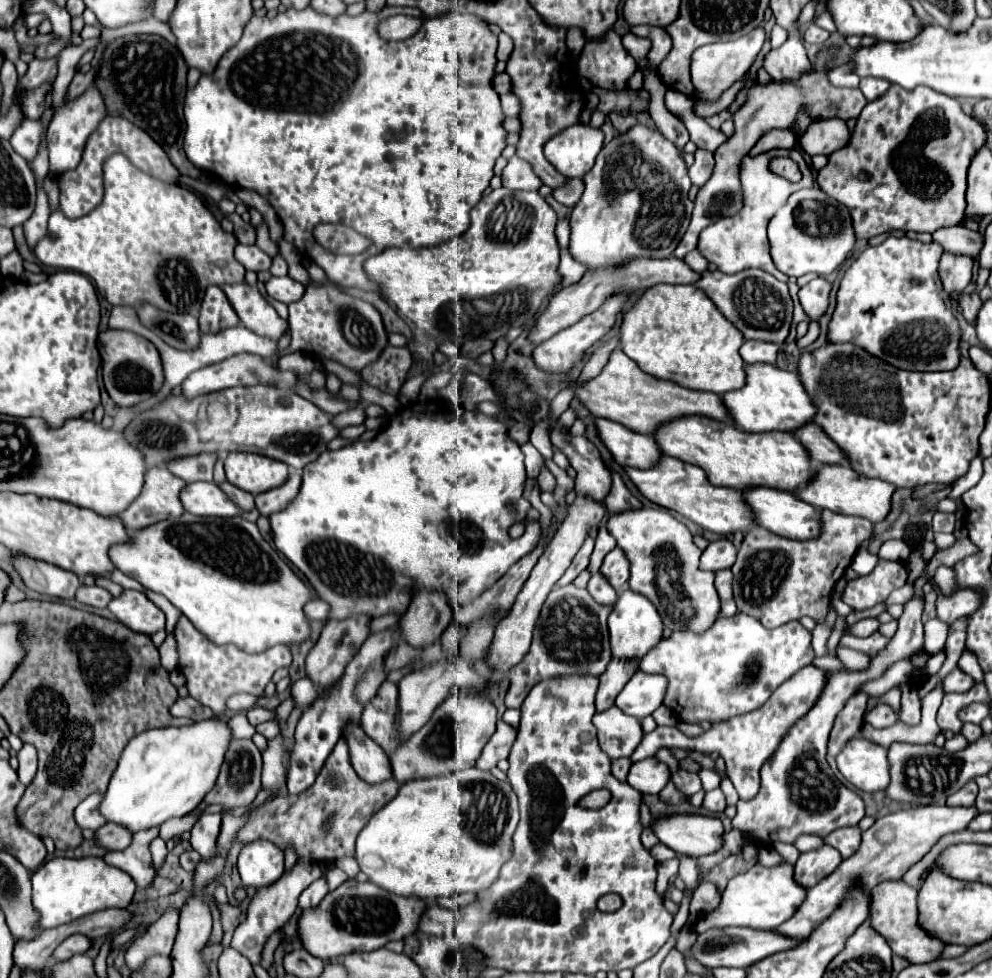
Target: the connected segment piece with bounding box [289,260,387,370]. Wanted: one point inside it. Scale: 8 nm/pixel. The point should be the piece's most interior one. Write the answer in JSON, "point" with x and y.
{"point":[327,321]}

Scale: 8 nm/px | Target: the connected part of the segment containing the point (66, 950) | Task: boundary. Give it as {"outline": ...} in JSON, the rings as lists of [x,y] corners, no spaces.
{"outline":[[[73,934],[69,938],[65,938],[53,952],[53,958],[55,960],[67,960],[71,958],[73,954],[79,954],[79,952],[85,952],[87,948],[91,946],[91,940],[83,934]]]}

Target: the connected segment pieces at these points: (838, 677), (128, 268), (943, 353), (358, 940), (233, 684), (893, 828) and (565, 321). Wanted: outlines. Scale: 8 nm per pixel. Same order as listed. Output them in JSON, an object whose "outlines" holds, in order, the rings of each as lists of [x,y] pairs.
{"outlines":[[[[913,596],[905,604],[903,616],[897,620],[899,628],[895,636],[889,640],[885,648],[881,648],[869,662],[865,670],[829,670],[827,682],[821,690],[821,696],[795,726],[781,738],[779,748],[773,752],[769,762],[761,766],[761,790],[757,798],[749,802],[737,802],[737,816],[733,818],[733,828],[741,828],[753,834],[755,842],[759,844],[773,844],[777,840],[791,844],[799,834],[819,834],[827,836],[829,832],[843,828],[843,826],[857,826],[859,820],[865,816],[863,800],[857,792],[845,788],[835,774],[831,772],[825,754],[827,754],[827,738],[833,728],[833,720],[837,712],[845,706],[845,702],[857,694],[857,690],[869,682],[881,678],[889,666],[897,660],[909,658],[923,650],[925,630],[921,622],[923,600]]],[[[113,154],[105,160],[103,164],[103,186],[105,186],[105,194],[103,194],[103,200],[97,208],[93,208],[89,214],[81,216],[81,218],[67,218],[61,208],[57,208],[51,216],[49,216],[49,224],[47,224],[47,234],[35,244],[33,252],[35,256],[41,260],[43,266],[55,266],[55,268],[65,268],[65,270],[75,270],[75,272],[81,272],[85,276],[89,276],[93,280],[93,284],[97,286],[99,294],[113,306],[137,306],[137,302],[153,302],[153,306],[161,308],[161,310],[169,310],[169,312],[187,312],[187,314],[193,314],[193,316],[199,316],[199,308],[201,308],[201,302],[203,302],[203,296],[205,296],[205,290],[207,286],[211,284],[217,284],[221,286],[223,282],[241,282],[243,276],[245,276],[245,268],[235,260],[233,256],[233,248],[237,244],[235,236],[233,234],[227,234],[221,224],[215,220],[215,216],[205,208],[205,204],[187,188],[183,186],[177,186],[177,184],[169,184],[169,182],[163,182],[163,180],[157,180],[149,174],[145,174],[143,170],[139,170],[137,166],[133,166],[133,162],[129,158],[125,158],[123,154]]],[[[887,238],[883,244],[875,248],[867,248],[859,254],[859,258],[847,268],[839,290],[837,290],[837,306],[829,322],[827,342],[851,342],[853,346],[863,348],[871,356],[909,372],[943,372],[955,370],[961,360],[959,342],[961,328],[959,320],[953,316],[951,298],[945,294],[943,282],[939,278],[939,258],[943,248],[937,242],[923,244],[919,240],[903,238]]],[[[347,880],[329,892],[313,910],[305,910],[299,918],[299,936],[303,948],[321,960],[339,958],[353,952],[371,952],[383,948],[391,940],[403,940],[419,928],[425,902],[419,898],[401,898],[389,894],[373,882]]],[[[181,616],[175,626],[175,638],[179,644],[177,646],[179,670],[187,680],[185,686],[189,690],[189,696],[193,696],[203,706],[211,708],[215,716],[221,716],[227,712],[225,702],[233,694],[247,692],[253,696],[263,696],[263,690],[269,684],[275,670],[291,666],[291,652],[287,646],[273,646],[261,654],[251,656],[237,650],[235,646],[217,646],[209,642],[185,616]]],[[[915,806],[875,820],[875,824],[863,832],[863,842],[857,854],[845,858],[837,866],[837,870],[825,876],[817,886],[809,888],[807,898],[797,910],[797,914],[789,922],[783,922],[777,930],[787,936],[809,936],[819,924],[823,924],[829,918],[829,914],[833,914],[841,906],[841,902],[845,902],[851,896],[853,890],[857,890],[857,886],[861,886],[861,892],[865,890],[865,894],[869,896],[871,888],[879,882],[899,880],[909,870],[909,866],[919,862],[943,834],[967,828],[975,814],[975,806]]],[[[673,256],[665,258],[665,260],[635,258],[629,266],[621,266],[621,270],[585,272],[585,276],[577,284],[573,284],[565,290],[559,290],[557,294],[551,296],[551,300],[549,300],[547,308],[543,310],[543,314],[539,316],[537,324],[527,334],[527,340],[533,344],[545,342],[545,338],[551,338],[553,334],[561,332],[565,326],[571,326],[573,322],[579,322],[585,314],[597,310],[597,306],[601,306],[601,302],[605,302],[607,294],[611,294],[613,290],[639,290],[639,288],[651,288],[653,284],[661,284],[661,282],[695,284],[697,280],[699,280],[699,274],[695,270],[691,270],[683,260],[677,260]]]]}

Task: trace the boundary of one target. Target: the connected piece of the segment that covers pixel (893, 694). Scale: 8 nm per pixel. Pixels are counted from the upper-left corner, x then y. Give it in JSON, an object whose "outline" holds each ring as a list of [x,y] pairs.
{"outline":[[[891,688],[891,690],[887,690],[881,696],[871,696],[869,698],[869,704],[867,704],[867,712],[873,710],[877,704],[889,704],[897,712],[899,710],[899,690],[897,688]]]}

